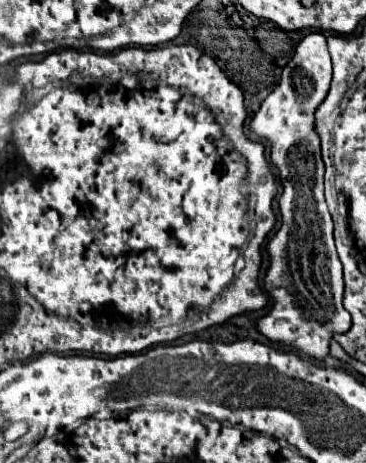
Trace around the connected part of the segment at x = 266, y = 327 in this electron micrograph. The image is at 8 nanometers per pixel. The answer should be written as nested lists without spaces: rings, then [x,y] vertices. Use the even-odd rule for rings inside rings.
[[[318,32],[308,34],[296,48],[292,60],[284,66],[280,84],[268,94],[256,112],[250,128],[260,138],[272,142],[272,164],[280,172],[280,180],[284,192],[280,196],[280,212],[282,212],[282,228],[268,244],[270,252],[270,268],[264,280],[264,290],[272,298],[272,310],[258,322],[258,330],[274,342],[292,344],[312,358],[324,358],[328,354],[328,346],[334,334],[350,330],[350,314],[342,306],[344,280],[342,280],[342,264],[336,254],[334,236],[332,236],[332,218],[324,200],[324,162],[320,156],[320,138],[314,130],[314,112],[326,98],[332,80],[332,62],[326,50],[326,38]]]

